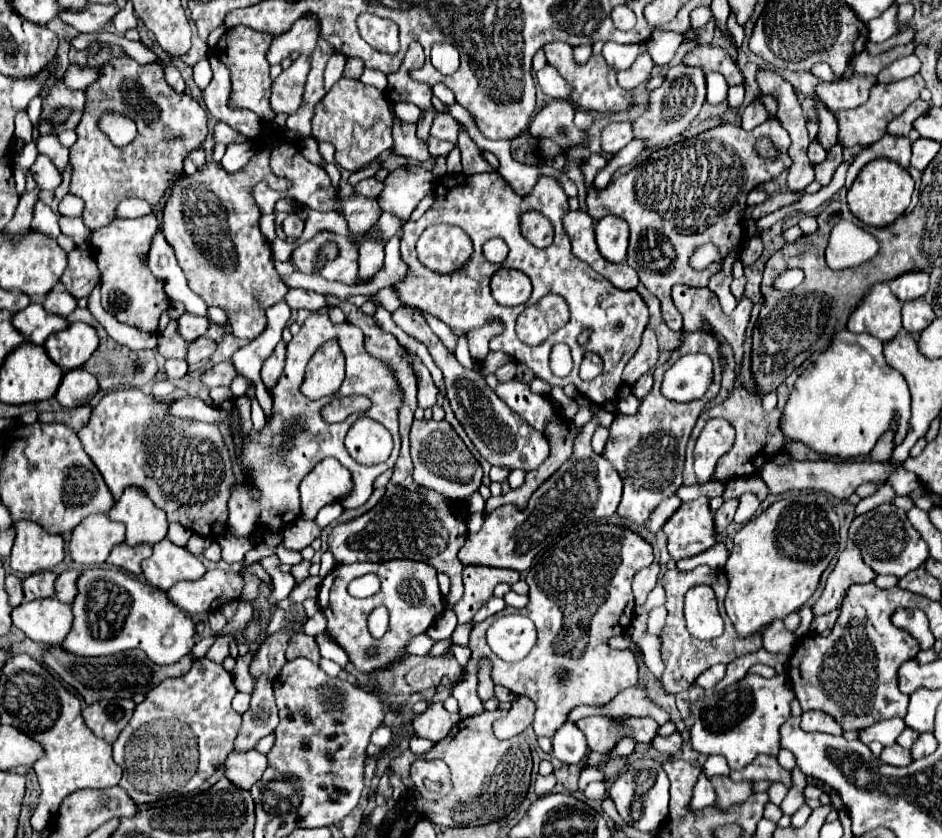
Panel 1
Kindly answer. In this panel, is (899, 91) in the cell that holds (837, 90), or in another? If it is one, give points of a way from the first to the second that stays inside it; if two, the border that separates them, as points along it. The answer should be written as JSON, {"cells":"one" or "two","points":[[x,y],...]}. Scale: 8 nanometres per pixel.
{"cells":"two","points":[[833,112],[860,107],[869,100],[871,89],[878,82]]}

